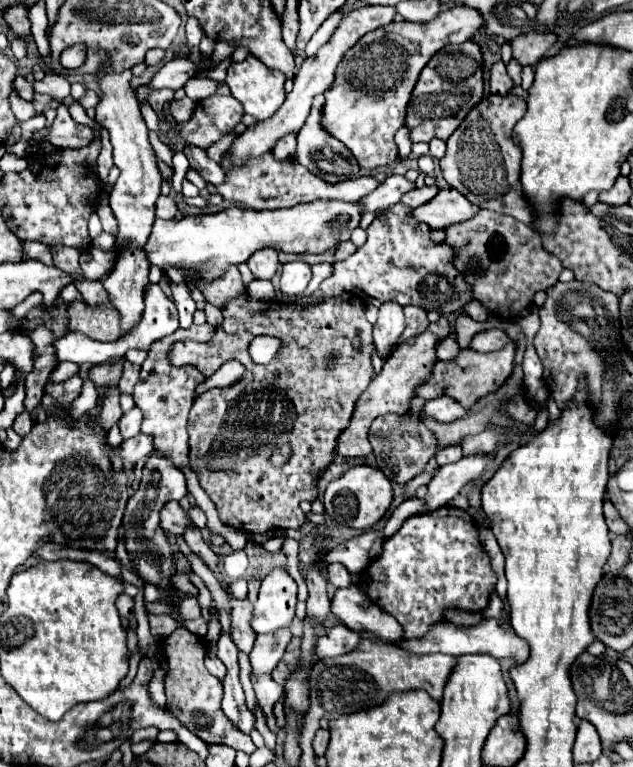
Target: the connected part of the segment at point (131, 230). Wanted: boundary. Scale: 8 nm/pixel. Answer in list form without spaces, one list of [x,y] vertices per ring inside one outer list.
[[[132,72],[122,74],[106,74],[100,76],[102,86],[102,100],[96,106],[96,122],[110,132],[110,142],[114,146],[114,164],[120,168],[120,176],[110,192],[110,208],[118,220],[118,234],[116,234],[116,262],[110,274],[104,278],[104,288],[110,294],[112,306],[122,316],[122,334],[130,330],[138,316],[142,314],[142,292],[148,284],[148,268],[150,262],[146,258],[144,244],[150,236],[154,224],[154,204],[160,196],[162,174],[158,170],[156,152],[148,140],[148,126],[142,118],[140,104],[130,90]]]

